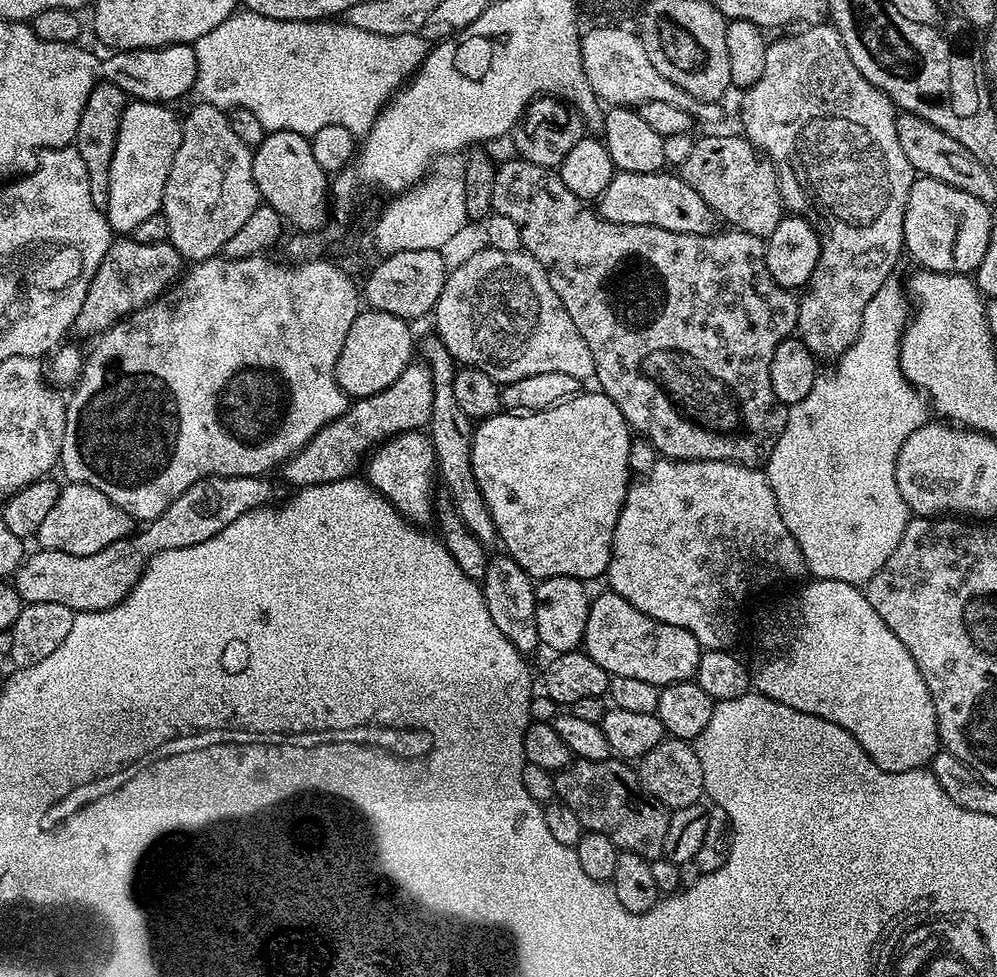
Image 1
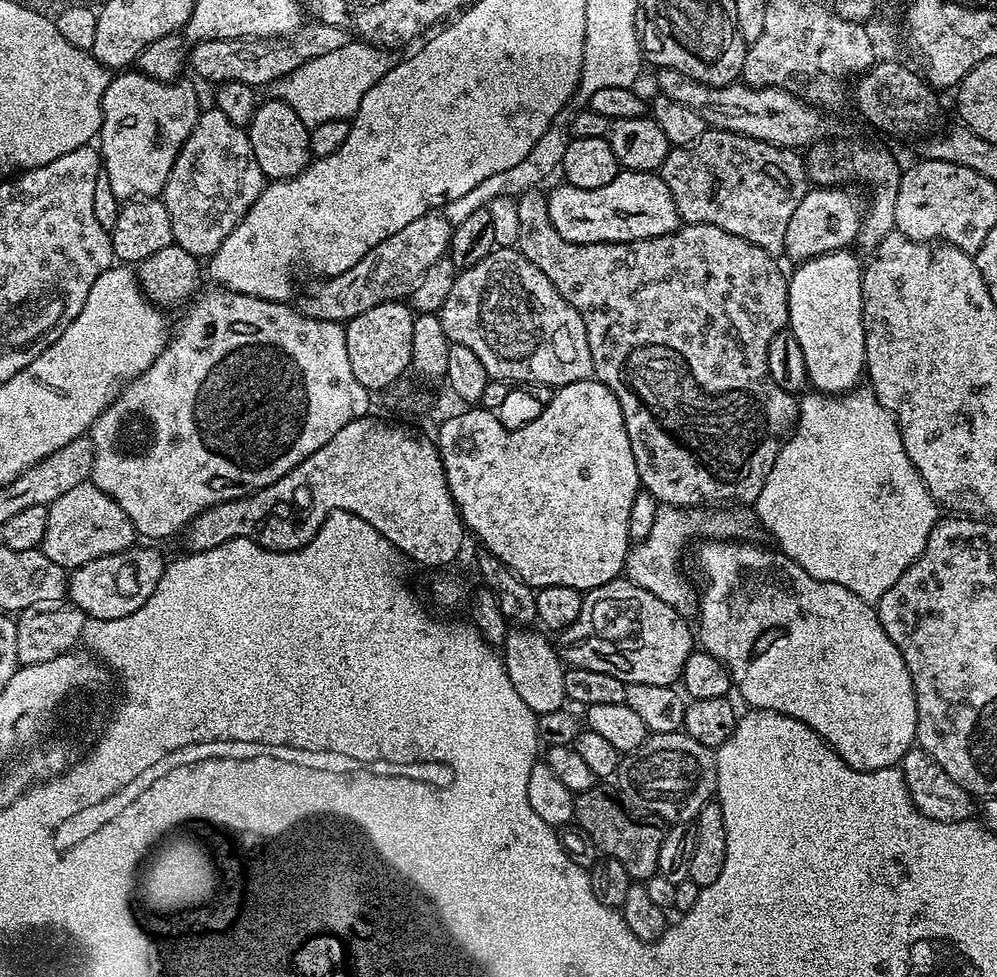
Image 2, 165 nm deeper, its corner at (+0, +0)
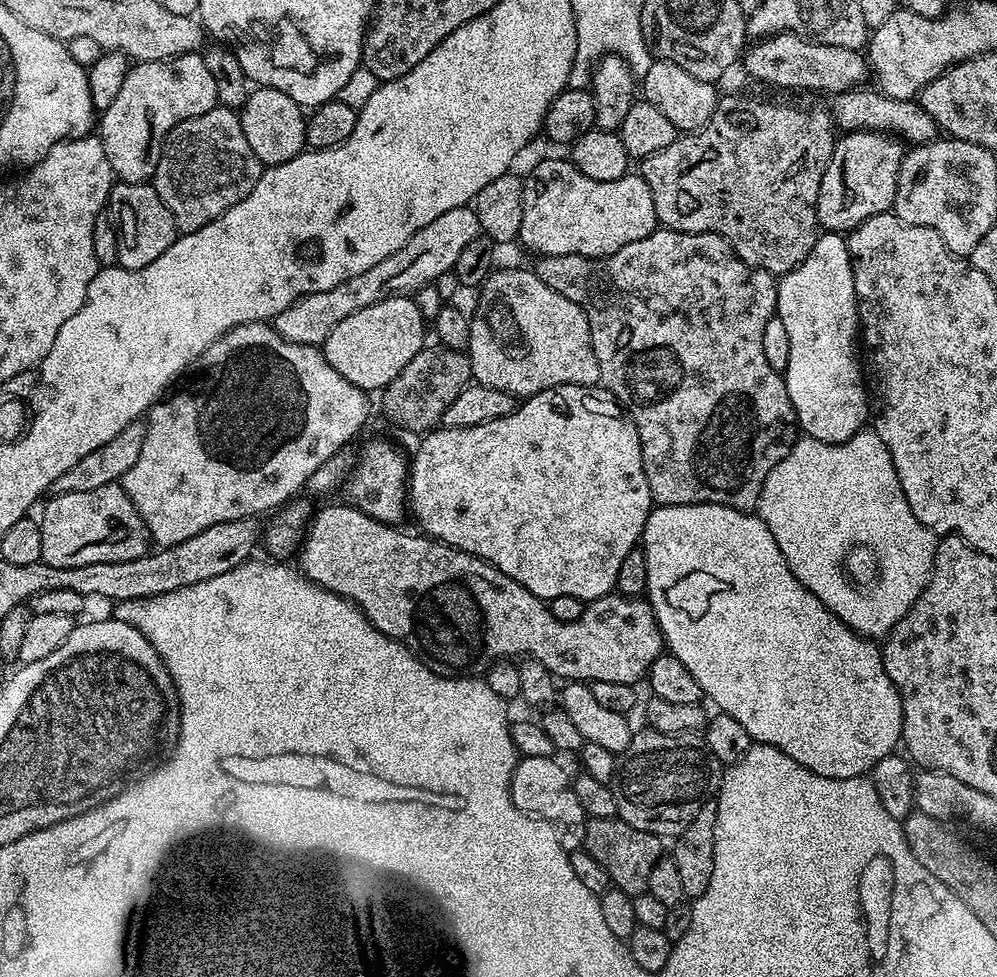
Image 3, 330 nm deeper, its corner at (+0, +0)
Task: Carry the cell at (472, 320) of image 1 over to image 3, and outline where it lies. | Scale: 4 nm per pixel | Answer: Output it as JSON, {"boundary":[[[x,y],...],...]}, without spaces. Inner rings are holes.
{"boundary":[[[500,268],[490,271],[485,277],[484,282],[478,288],[480,297],[476,300],[476,309],[470,312],[470,342],[468,343],[466,353],[469,362],[472,364],[471,379],[478,384],[485,384],[494,390],[506,390],[512,396],[517,398],[527,398],[538,394],[542,390],[550,390],[554,386],[562,386],[563,384],[587,384],[595,385],[600,378],[598,370],[598,358],[594,358],[594,350],[590,342],[590,326],[586,314],[578,306],[574,306],[574,302],[570,302],[570,298],[562,298],[562,294],[558,294],[554,290],[550,290],[550,286],[546,286],[546,282],[542,282],[542,278],[536,276],[535,271],[524,268]]]}

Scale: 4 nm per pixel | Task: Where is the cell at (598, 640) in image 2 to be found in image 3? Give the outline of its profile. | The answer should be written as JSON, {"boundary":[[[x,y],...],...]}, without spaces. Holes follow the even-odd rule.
{"boundary":[[[351,503],[348,504],[328,504],[321,512],[319,509],[313,515],[308,525],[308,531],[304,534],[304,542],[298,549],[299,571],[307,580],[313,580],[318,586],[322,586],[326,590],[338,594],[343,600],[349,600],[351,604],[355,604],[359,612],[363,614],[364,619],[370,621],[382,634],[386,634],[397,644],[409,648],[418,657],[421,665],[429,668],[435,676],[480,678],[483,677],[495,660],[528,657],[538,659],[543,666],[546,666],[548,671],[552,672],[554,677],[565,676],[563,679],[568,682],[597,680],[598,682],[622,682],[623,684],[635,685],[636,680],[643,681],[647,677],[651,670],[651,664],[665,651],[664,635],[660,633],[656,616],[652,613],[652,605],[648,603],[647,599],[635,600],[632,596],[616,596],[617,594],[599,596],[597,600],[591,601],[585,607],[583,614],[574,622],[558,622],[558,618],[554,618],[554,614],[550,614],[545,601],[538,599],[534,594],[530,594],[530,590],[526,590],[521,584],[514,582],[506,574],[502,574],[493,564],[488,564],[485,560],[480,560],[476,556],[466,554],[457,548],[451,548],[449,544],[441,544],[440,541],[433,540],[427,534],[417,534],[415,531],[413,531],[414,533],[403,532],[403,527],[378,522],[367,516],[362,509],[353,506]]]}

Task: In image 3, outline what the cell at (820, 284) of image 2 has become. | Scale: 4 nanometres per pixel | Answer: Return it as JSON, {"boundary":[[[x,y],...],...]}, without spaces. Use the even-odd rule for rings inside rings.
{"boundary":[[[821,231],[814,242],[814,250],[806,254],[806,258],[794,270],[779,277],[776,286],[776,315],[779,316],[782,326],[786,326],[786,335],[790,337],[790,362],[783,372],[786,390],[790,394],[790,402],[796,411],[796,424],[799,431],[807,439],[826,442],[827,444],[841,444],[850,439],[865,427],[870,416],[870,396],[866,391],[866,376],[862,371],[862,364],[856,361],[856,348],[858,352],[858,313],[856,311],[856,291],[854,290],[854,274],[852,273],[852,259],[848,253],[848,241],[841,233]]]}

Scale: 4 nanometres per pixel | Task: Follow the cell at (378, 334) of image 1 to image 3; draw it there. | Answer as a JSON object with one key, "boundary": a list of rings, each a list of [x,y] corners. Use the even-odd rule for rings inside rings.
{"boundary":[[[411,295],[391,296],[382,302],[374,302],[374,306],[366,306],[366,310],[357,310],[350,314],[350,318],[342,318],[342,322],[338,322],[338,326],[334,326],[334,330],[330,330],[324,339],[322,351],[326,362],[330,362],[330,366],[334,366],[334,370],[346,378],[346,382],[358,386],[365,394],[372,394],[375,388],[383,390],[394,381],[402,373],[402,368],[425,347],[424,327],[425,318]]]}

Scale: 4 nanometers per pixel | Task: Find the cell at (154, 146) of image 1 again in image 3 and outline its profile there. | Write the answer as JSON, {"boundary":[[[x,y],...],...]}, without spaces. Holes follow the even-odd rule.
{"boundary":[[[200,52],[176,56],[173,60],[133,63],[122,82],[122,90],[118,90],[118,98],[103,109],[101,116],[104,117],[98,120],[98,135],[104,142],[106,158],[110,158],[113,177],[135,184],[151,181],[160,150],[172,127],[198,114],[206,114],[206,110],[217,104],[214,78],[206,70]]]}

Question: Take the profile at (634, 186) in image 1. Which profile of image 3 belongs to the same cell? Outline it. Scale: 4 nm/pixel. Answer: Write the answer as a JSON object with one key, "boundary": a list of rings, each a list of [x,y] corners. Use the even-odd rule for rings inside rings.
{"boundary":[[[571,159],[540,160],[528,176],[523,177],[521,190],[522,226],[519,243],[524,243],[530,251],[540,256],[561,256],[578,254],[579,256],[609,256],[638,238],[646,238],[656,231],[658,221],[654,210],[654,198],[650,195],[650,186],[638,174],[627,174],[616,181],[595,181],[582,174]]]}

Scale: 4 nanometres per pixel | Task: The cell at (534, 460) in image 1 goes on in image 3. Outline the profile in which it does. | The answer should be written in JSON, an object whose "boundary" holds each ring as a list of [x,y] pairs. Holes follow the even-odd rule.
{"boundary":[[[563,384],[550,390],[542,390],[538,394],[527,397],[515,412],[506,414],[506,418],[494,418],[494,422],[482,422],[469,428],[437,427],[423,437],[424,440],[416,448],[416,457],[411,457],[408,473],[407,507],[410,516],[420,523],[419,531],[449,544],[451,548],[462,550],[466,554],[476,556],[493,564],[502,574],[506,574],[514,582],[518,582],[530,594],[545,602],[554,598],[562,598],[562,594],[570,594],[570,598],[578,598],[585,602],[597,600],[599,596],[607,596],[613,591],[616,579],[632,552],[632,547],[641,543],[644,527],[651,514],[654,501],[650,494],[650,486],[646,482],[646,474],[642,466],[642,450],[636,428],[628,419],[623,408],[617,404],[611,392],[603,386],[587,384]]]}

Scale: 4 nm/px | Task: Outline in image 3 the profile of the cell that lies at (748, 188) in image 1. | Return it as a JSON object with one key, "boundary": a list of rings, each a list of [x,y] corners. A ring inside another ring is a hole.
{"boundary":[[[728,96],[719,101],[712,115],[712,120],[706,127],[697,132],[677,135],[666,150],[658,150],[658,154],[650,154],[639,161],[638,175],[650,186],[650,195],[654,198],[654,210],[657,221],[663,227],[672,228],[676,232],[713,232],[722,238],[746,262],[755,268],[766,270],[774,277],[782,277],[794,270],[814,250],[814,242],[818,235],[816,223],[816,207],[818,206],[818,190],[822,186],[822,174],[826,174],[826,166],[832,157],[834,147],[834,121],[831,111],[824,108],[799,108],[796,104],[771,104],[768,100],[755,100],[752,96]]]}

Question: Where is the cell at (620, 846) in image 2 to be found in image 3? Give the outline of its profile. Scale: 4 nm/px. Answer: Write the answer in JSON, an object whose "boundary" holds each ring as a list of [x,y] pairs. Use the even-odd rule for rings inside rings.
{"boundary":[[[616,816],[610,818],[589,819],[585,826],[583,851],[590,853],[606,870],[609,881],[631,898],[648,891],[650,870],[662,858],[660,852],[661,837],[646,830],[638,830]]]}

